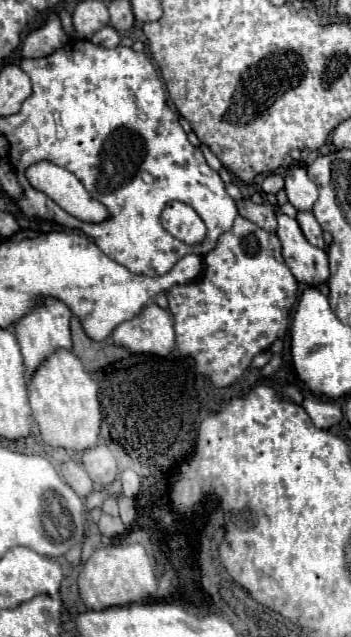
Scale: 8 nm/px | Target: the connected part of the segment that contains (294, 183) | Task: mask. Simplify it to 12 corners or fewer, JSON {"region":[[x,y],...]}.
{"region":[[305,167],[285,177],[285,193],[297,211],[311,211],[317,185]]}

